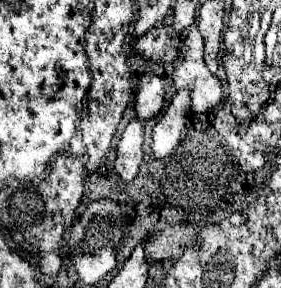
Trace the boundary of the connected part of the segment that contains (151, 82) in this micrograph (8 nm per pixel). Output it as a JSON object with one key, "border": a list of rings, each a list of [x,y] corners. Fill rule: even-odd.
{"border":[[[151,72],[143,74],[139,78],[139,86],[135,94],[137,118],[141,120],[155,118],[163,108],[163,100],[165,100],[165,78],[159,78]]]}

